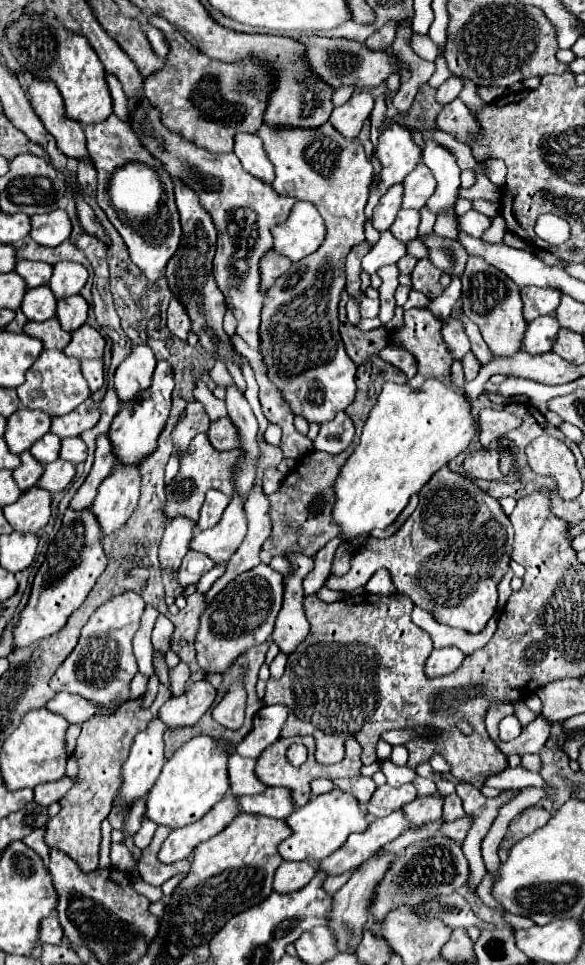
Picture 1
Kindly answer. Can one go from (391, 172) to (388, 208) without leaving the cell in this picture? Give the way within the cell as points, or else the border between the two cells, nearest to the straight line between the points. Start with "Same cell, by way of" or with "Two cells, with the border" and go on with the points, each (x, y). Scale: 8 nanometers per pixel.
Two cells, with the border (370, 221), (372, 219), (374, 208), (377, 206), (377, 203), (380, 201), (380, 198), (392, 186), (395, 186), (396, 184), (401, 184)

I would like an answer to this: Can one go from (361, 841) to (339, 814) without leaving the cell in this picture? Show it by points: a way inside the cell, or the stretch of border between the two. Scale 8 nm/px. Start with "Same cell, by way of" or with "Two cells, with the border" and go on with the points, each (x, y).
Two cells, with the border (314, 862), (331, 856), (332, 852), (337, 852), (352, 834), (368, 828), (370, 818)

